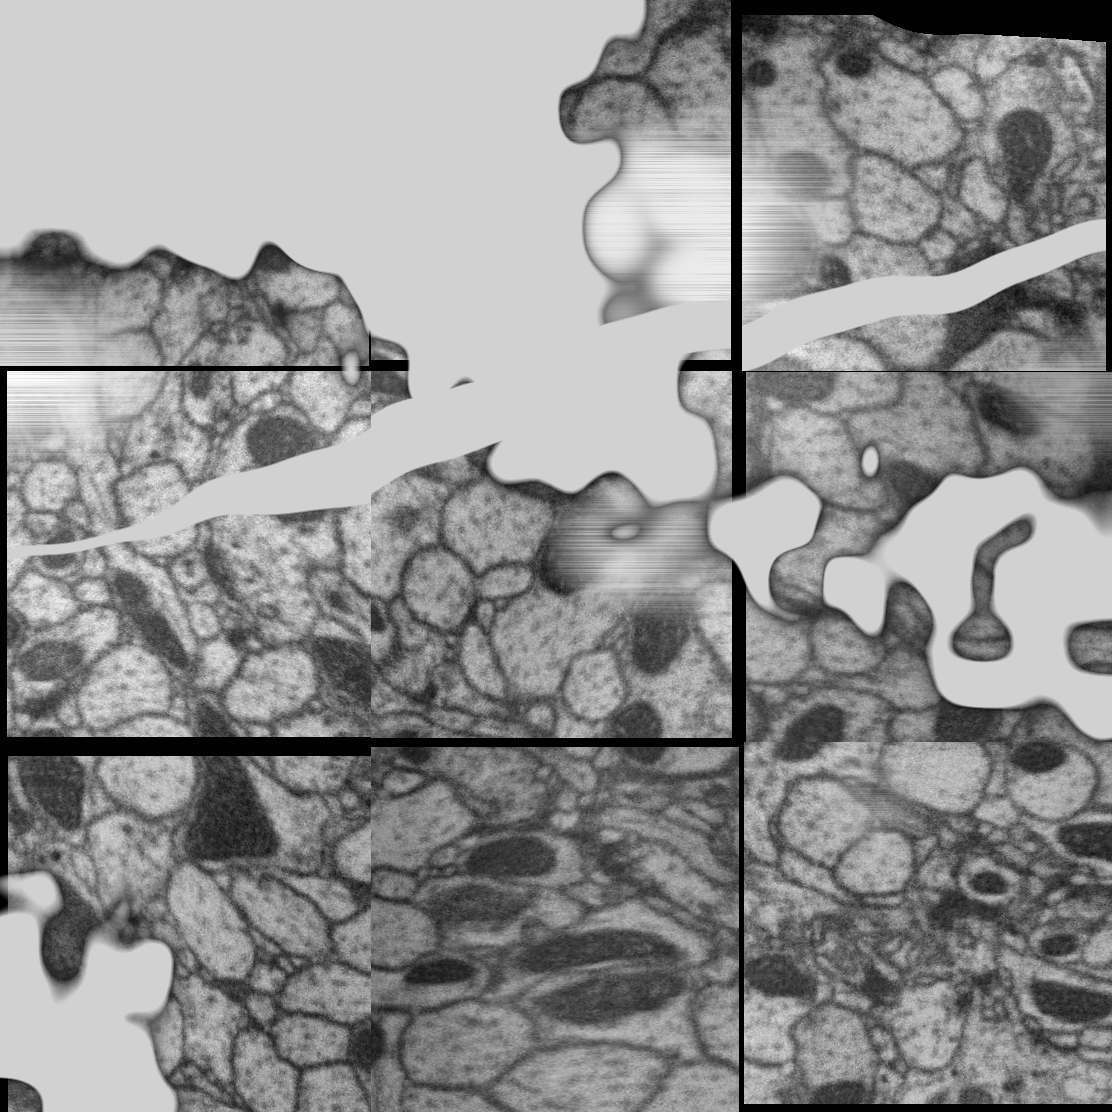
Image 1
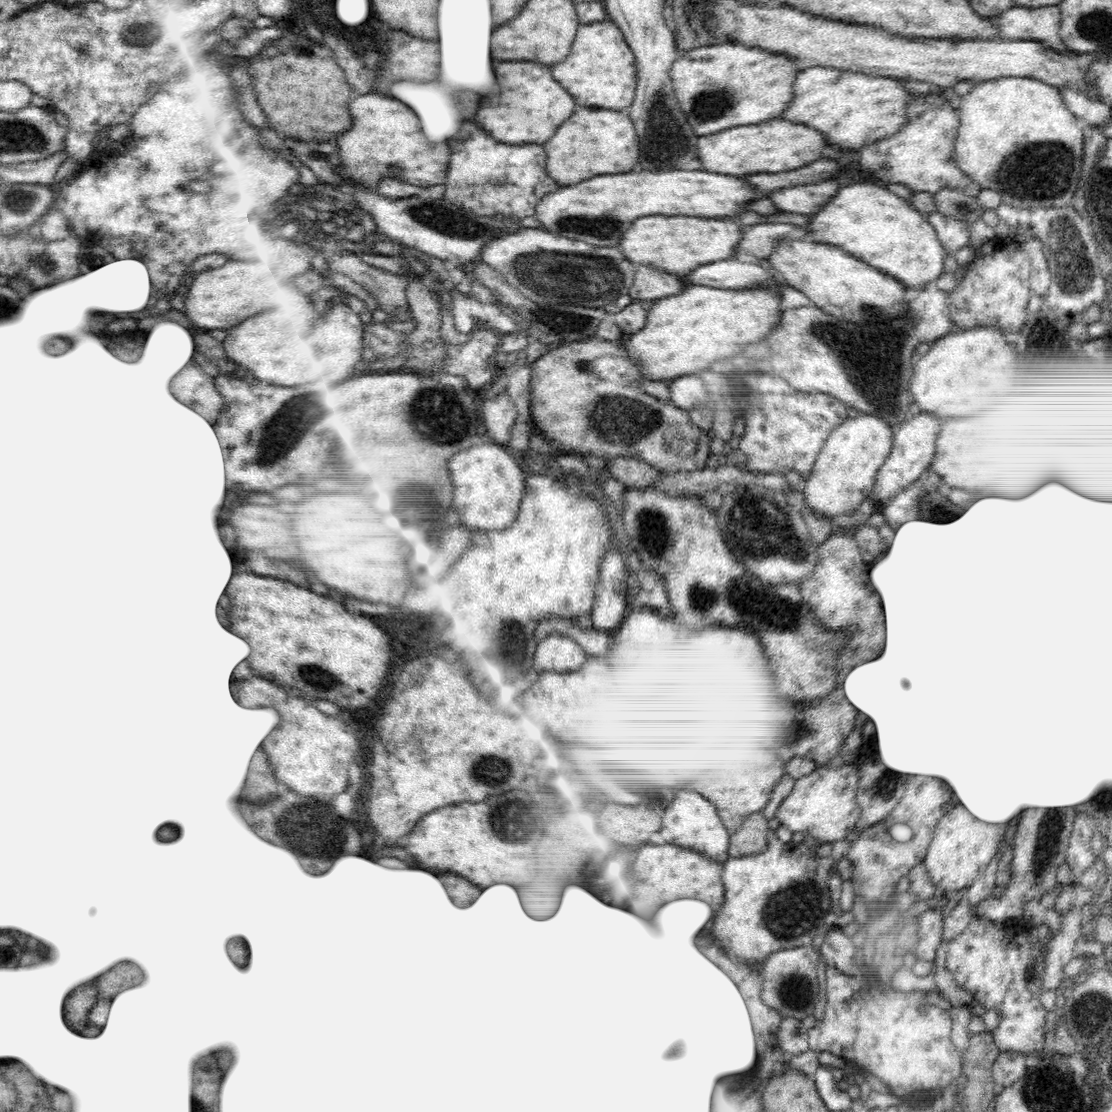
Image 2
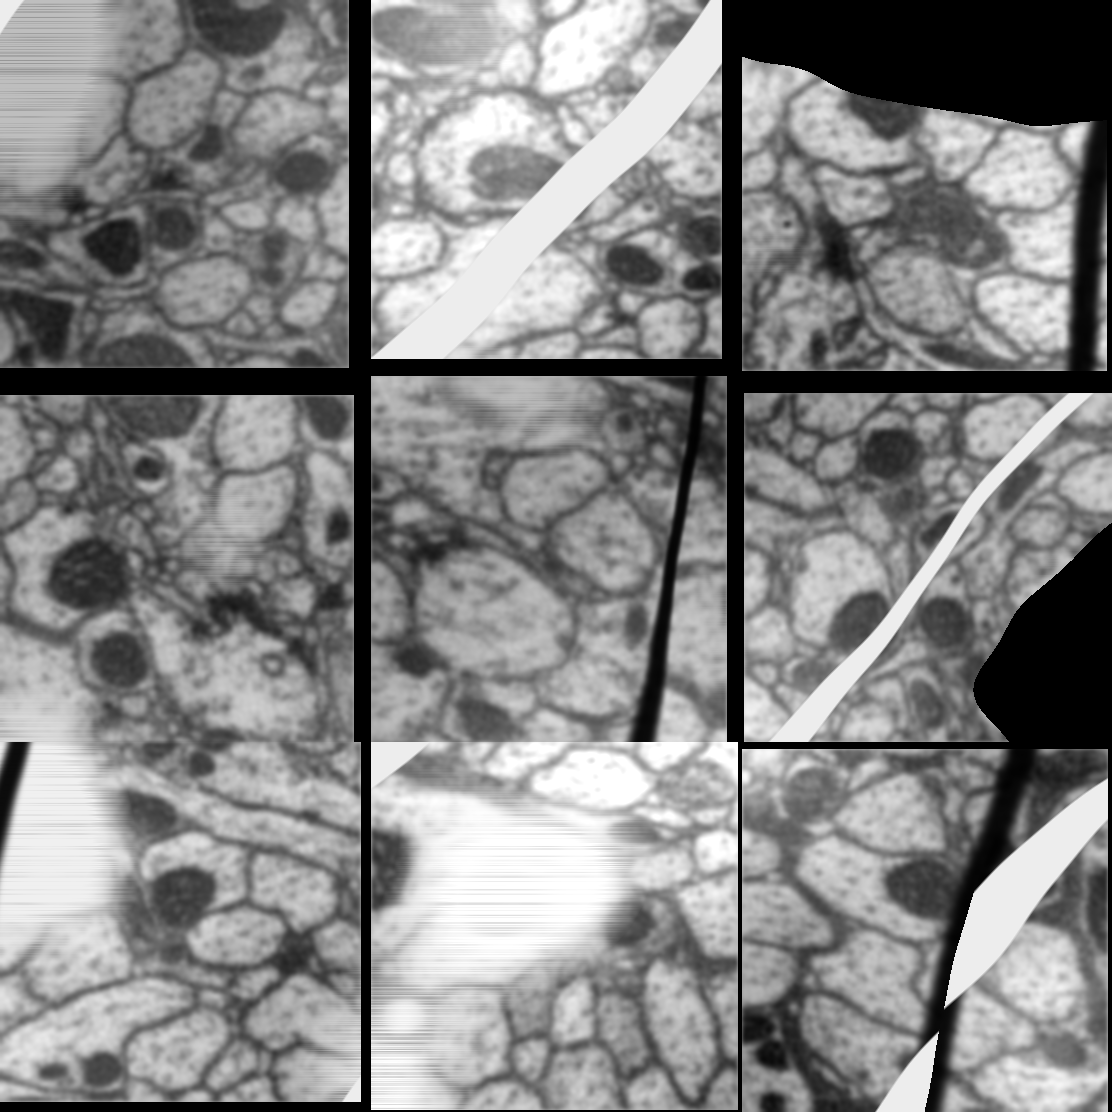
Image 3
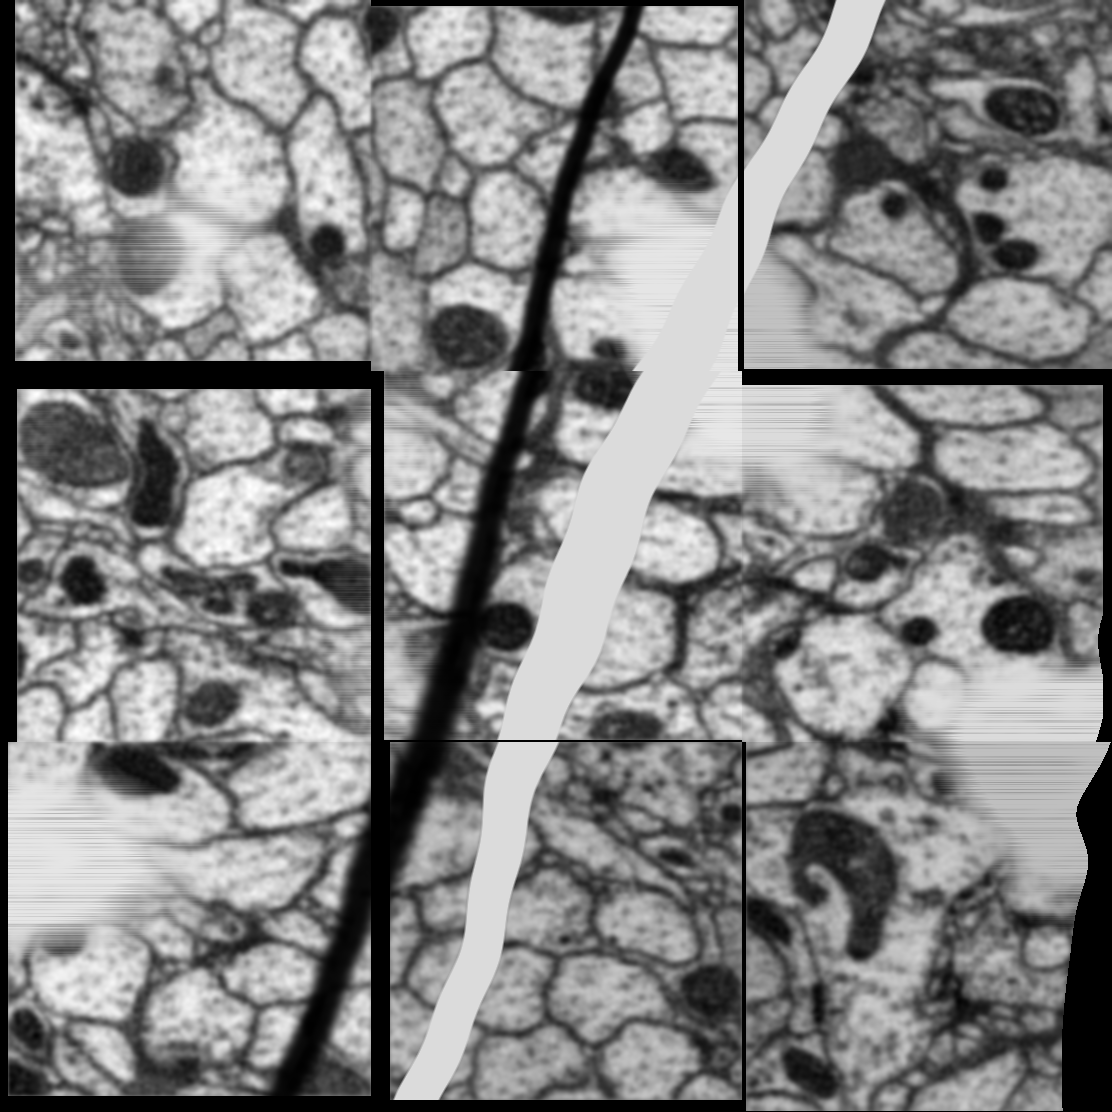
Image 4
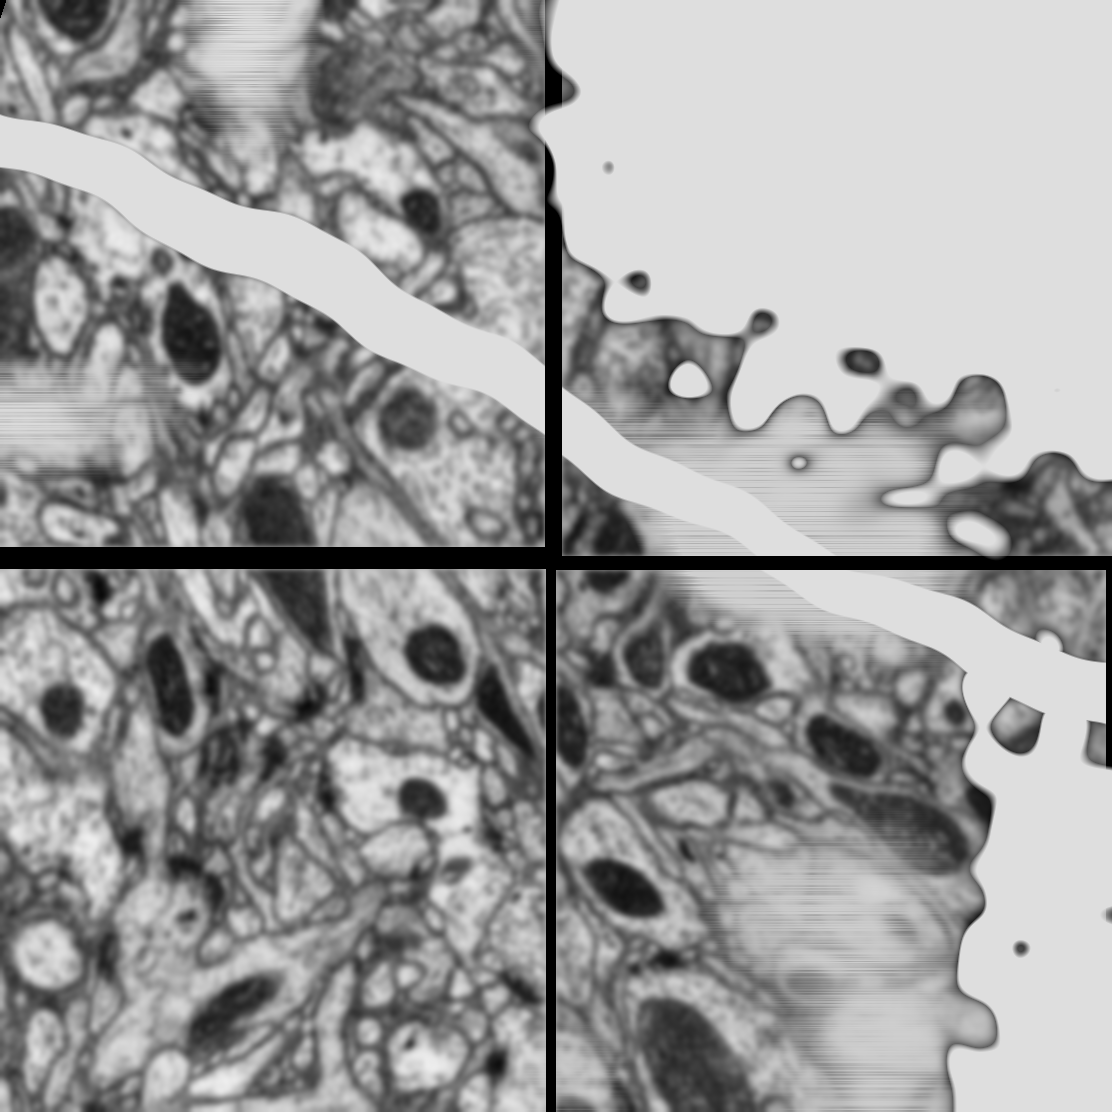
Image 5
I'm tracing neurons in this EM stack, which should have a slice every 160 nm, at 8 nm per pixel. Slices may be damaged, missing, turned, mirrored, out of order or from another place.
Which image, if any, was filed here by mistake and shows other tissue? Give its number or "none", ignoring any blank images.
5

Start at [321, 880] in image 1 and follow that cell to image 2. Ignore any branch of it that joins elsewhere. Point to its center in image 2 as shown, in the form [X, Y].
[729, 273]

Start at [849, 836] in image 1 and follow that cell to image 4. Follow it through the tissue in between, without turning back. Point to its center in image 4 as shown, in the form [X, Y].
[732, 710]

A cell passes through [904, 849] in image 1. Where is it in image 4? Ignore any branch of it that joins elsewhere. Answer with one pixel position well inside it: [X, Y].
[793, 775]

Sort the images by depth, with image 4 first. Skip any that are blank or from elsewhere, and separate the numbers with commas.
4, 3, 2, 1

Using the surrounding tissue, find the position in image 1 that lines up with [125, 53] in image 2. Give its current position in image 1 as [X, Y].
[978, 1089]

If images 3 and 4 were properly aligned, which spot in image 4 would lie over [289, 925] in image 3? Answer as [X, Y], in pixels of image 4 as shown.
[227, 970]

